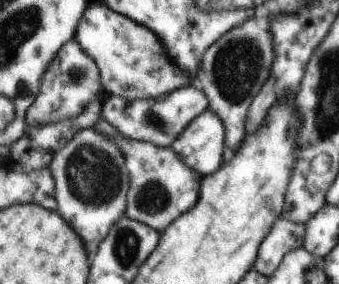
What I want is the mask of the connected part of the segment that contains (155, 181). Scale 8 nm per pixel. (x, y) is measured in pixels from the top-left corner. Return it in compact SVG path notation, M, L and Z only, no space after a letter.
M103 118L97 120L93 129L115 141L125 156L125 165L129 169L126 215L162 232L182 212L194 208L200 194L200 176L198 172L186 168L186 164L172 147L159 147L144 141L130 140Z

